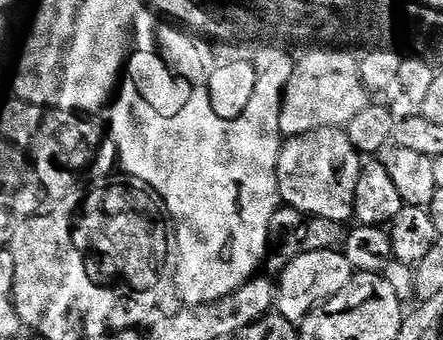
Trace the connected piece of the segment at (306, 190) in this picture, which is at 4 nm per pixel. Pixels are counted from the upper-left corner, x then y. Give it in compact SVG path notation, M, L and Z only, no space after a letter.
M329 126L287 137L276 164L279 199L302 214L349 223L354 212L356 182L362 163L363 159L354 149L345 129Z

